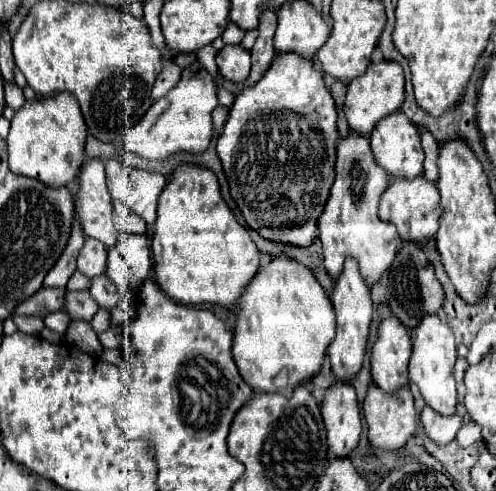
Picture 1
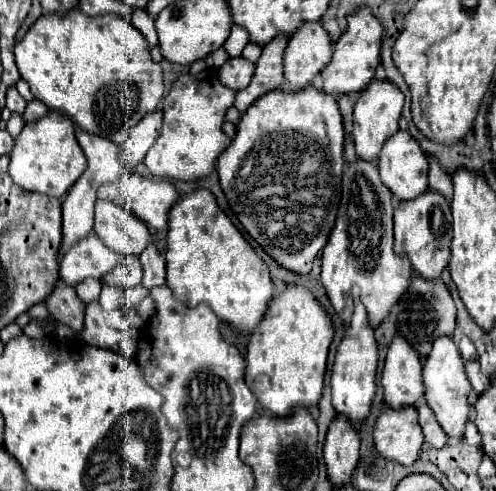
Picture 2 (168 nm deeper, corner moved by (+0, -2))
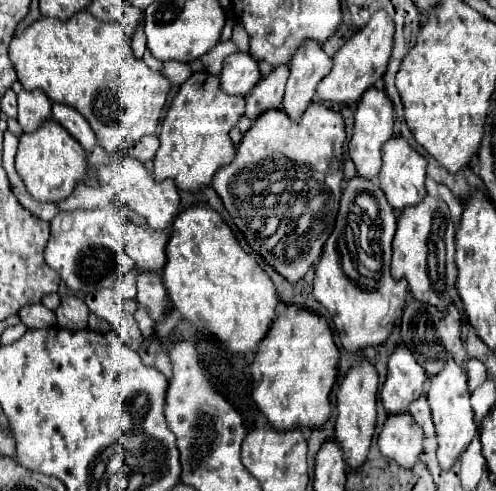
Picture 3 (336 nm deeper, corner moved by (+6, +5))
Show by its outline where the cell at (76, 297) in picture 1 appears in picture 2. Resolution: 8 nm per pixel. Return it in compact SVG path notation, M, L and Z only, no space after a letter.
M99 301L87 305L85 327L81 331L81 339L87 341L91 347L115 351L115 353L127 355L131 359L137 357L137 341L131 335L127 335L123 331L113 331L105 325L103 309L101 309Z

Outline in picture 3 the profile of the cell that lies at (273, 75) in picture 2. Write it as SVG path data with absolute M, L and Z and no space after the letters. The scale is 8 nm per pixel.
M277 66L267 78L263 78L253 92L245 98L245 116L255 120L257 116L265 114L267 110L279 110L283 102L283 90L285 90L285 80L289 78L289 68L287 66Z

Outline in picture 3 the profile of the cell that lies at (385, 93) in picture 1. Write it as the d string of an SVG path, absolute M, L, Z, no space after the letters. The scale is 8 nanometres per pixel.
M369 88L355 108L355 128L353 128L353 138L349 142L349 154L357 166L357 174L363 176L365 180L373 180L381 172L381 164L383 164L381 146L393 136L393 124L395 124L393 114L395 112L391 100L387 98L385 92L377 88Z

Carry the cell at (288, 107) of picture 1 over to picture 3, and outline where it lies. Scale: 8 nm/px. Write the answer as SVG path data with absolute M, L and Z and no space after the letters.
M321 102L309 104L301 122L291 120L281 110L269 110L253 120L253 126L243 134L233 164L221 168L213 178L215 192L221 196L247 244L291 284L303 280L309 268L319 262L323 244L333 230L343 194L343 144L345 124L341 114Z

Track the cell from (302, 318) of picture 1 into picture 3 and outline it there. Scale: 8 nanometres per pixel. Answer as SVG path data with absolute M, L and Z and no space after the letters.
M287 306L283 312L279 312L277 320L271 324L267 336L261 340L255 352L255 360L251 364L253 400L257 402L267 422L279 432L287 432L293 428L301 428L301 430L321 428L331 416L329 394L337 380L337 362L339 362L339 350L333 342L333 334L327 320L313 312L305 312L299 306Z

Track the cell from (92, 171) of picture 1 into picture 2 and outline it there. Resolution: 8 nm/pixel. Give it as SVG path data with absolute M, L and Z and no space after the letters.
M109 201L95 203L93 233L99 235L109 249L121 255L139 255L149 241L147 225Z

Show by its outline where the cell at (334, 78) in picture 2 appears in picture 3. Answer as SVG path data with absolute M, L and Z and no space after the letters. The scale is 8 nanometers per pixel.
M381 10L375 12L369 24L357 30L353 38L349 38L345 46L341 46L335 54L331 74L317 86L317 100L331 102L329 106L357 106L357 100L361 100L363 92L375 86L375 82L387 72L387 64L391 60L393 50L393 32L393 18Z

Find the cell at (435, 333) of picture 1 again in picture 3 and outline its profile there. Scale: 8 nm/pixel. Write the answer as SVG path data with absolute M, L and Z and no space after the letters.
M449 358L445 362L445 368L431 378L429 384L429 406L433 410L433 424L437 428L437 458L441 468L449 470L457 458L461 456L461 452L465 450L465 446L471 444L475 432L477 432L477 424L473 418L473 410L469 406L469 390L467 390L467 374L465 370L455 364L453 358Z

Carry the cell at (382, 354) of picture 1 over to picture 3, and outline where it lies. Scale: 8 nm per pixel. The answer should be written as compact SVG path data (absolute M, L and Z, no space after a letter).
M397 348L389 358L387 380L381 390L381 402L389 414L401 414L423 394L425 370L415 362L409 348Z

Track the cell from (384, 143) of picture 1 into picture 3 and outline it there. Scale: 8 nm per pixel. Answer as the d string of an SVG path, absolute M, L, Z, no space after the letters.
M397 136L391 138L389 144L383 146L383 168L379 174L379 186L387 196L387 202L393 206L393 210L401 212L403 208L415 206L425 198L425 168L427 168L427 160L415 152L405 138Z

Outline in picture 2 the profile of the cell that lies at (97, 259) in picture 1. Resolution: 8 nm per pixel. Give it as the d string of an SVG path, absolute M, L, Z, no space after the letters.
M91 233L87 239L69 249L69 253L61 259L59 273L67 285L75 287L79 281L87 277L101 279L103 275L115 269L119 259L119 253L105 247L103 241Z

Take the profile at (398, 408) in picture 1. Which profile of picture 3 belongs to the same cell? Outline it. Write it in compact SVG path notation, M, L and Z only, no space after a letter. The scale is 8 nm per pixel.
M409 412L389 414L377 444L385 458L395 460L403 468L413 468L423 452L423 432Z

